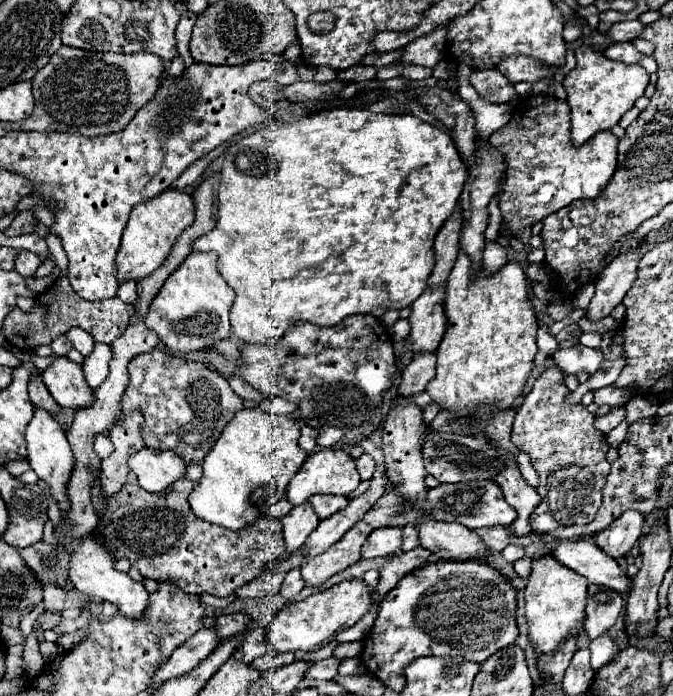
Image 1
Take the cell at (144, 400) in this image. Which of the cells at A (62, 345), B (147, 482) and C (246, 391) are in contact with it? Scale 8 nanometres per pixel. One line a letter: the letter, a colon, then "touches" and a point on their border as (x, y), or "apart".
A: apart
B: touches (171, 451)
C: touches (233, 390)

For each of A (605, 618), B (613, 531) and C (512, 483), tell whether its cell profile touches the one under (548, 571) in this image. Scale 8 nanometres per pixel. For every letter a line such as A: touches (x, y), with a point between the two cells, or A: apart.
A: touches (585, 608)
B: apart
C: apart

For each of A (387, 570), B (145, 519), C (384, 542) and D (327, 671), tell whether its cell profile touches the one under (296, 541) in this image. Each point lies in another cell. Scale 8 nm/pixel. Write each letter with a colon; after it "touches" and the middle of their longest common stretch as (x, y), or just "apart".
A: apart
B: touches (282, 537)
C: apart
D: apart

